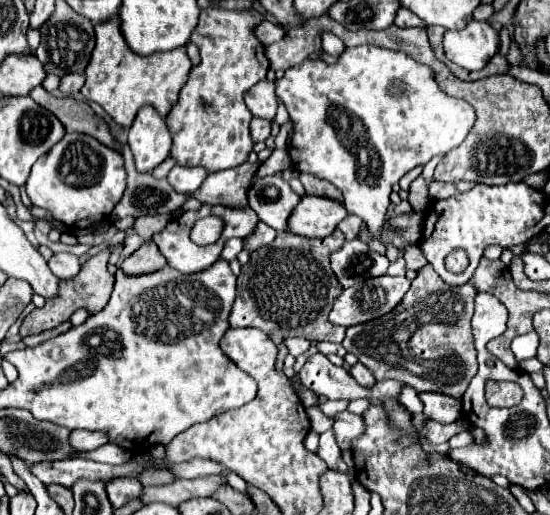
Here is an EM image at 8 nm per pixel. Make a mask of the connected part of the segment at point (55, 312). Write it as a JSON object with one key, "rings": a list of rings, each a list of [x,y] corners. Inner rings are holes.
{"rings":[[[123,242],[114,247],[101,250],[97,256],[93,256],[91,260],[87,260],[87,262],[81,266],[79,274],[77,274],[75,278],[59,280],[59,292],[57,292],[57,296],[49,298],[43,308],[35,308],[33,312],[29,312],[29,314],[25,316],[25,320],[23,320],[23,324],[21,324],[21,332],[19,332],[21,338],[25,338],[25,336],[29,336],[29,334],[39,334],[39,332],[43,332],[43,330],[49,330],[49,328],[53,328],[53,326],[57,326],[57,324],[69,320],[69,316],[71,316],[77,308],[87,308],[89,314],[95,314],[95,312],[103,310],[103,308],[107,306],[107,302],[109,302],[109,296],[111,296],[111,290],[113,290],[113,282],[115,282],[115,278],[113,278],[113,276],[109,274],[109,270],[107,270],[107,260],[109,260],[109,256],[111,256],[113,250],[122,246]]]}

